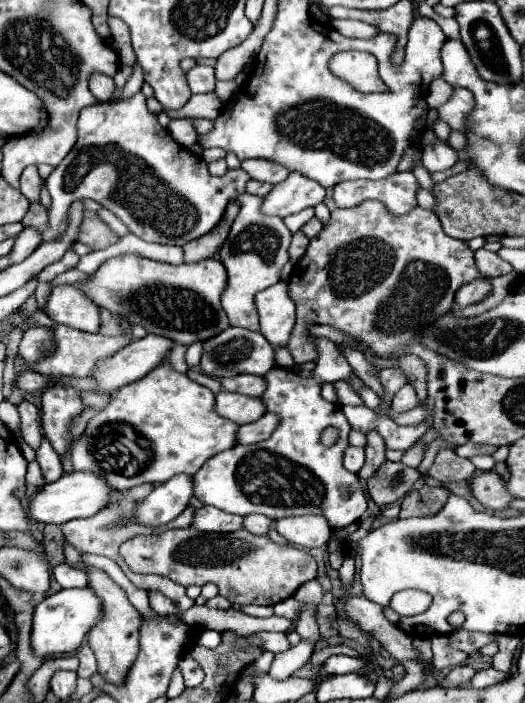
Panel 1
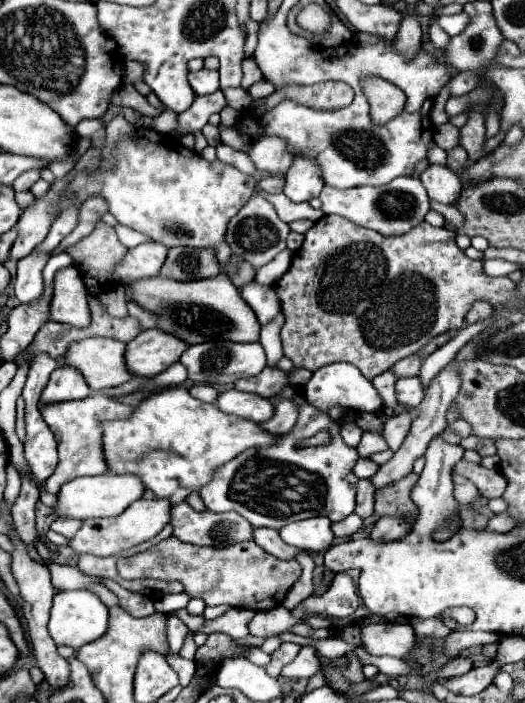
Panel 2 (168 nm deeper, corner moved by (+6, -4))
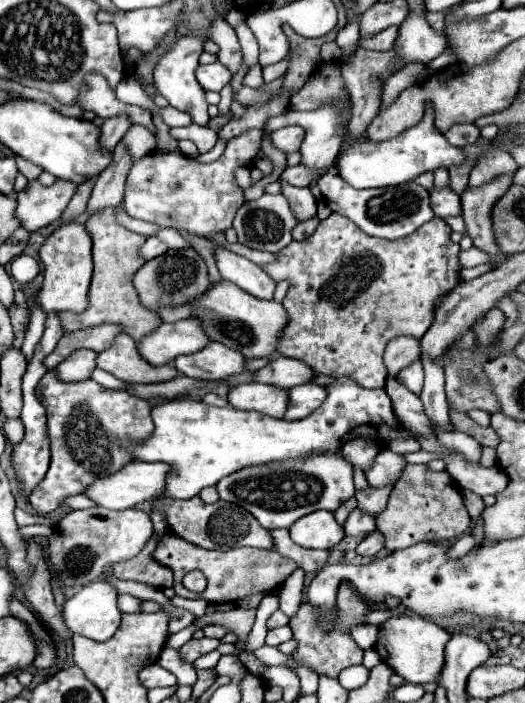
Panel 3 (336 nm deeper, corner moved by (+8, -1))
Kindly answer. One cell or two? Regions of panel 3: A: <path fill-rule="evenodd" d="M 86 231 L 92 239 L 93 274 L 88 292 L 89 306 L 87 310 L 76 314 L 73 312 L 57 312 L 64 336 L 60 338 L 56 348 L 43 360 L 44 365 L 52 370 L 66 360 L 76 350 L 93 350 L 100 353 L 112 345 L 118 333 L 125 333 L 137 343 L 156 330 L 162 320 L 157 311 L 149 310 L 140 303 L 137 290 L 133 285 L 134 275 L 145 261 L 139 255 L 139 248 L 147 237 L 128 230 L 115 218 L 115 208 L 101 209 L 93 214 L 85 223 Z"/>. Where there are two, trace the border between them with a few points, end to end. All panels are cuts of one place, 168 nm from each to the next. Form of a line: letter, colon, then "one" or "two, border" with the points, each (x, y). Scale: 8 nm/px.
A: two, border (123, 332), (117, 324), (100, 323), (64, 333)

